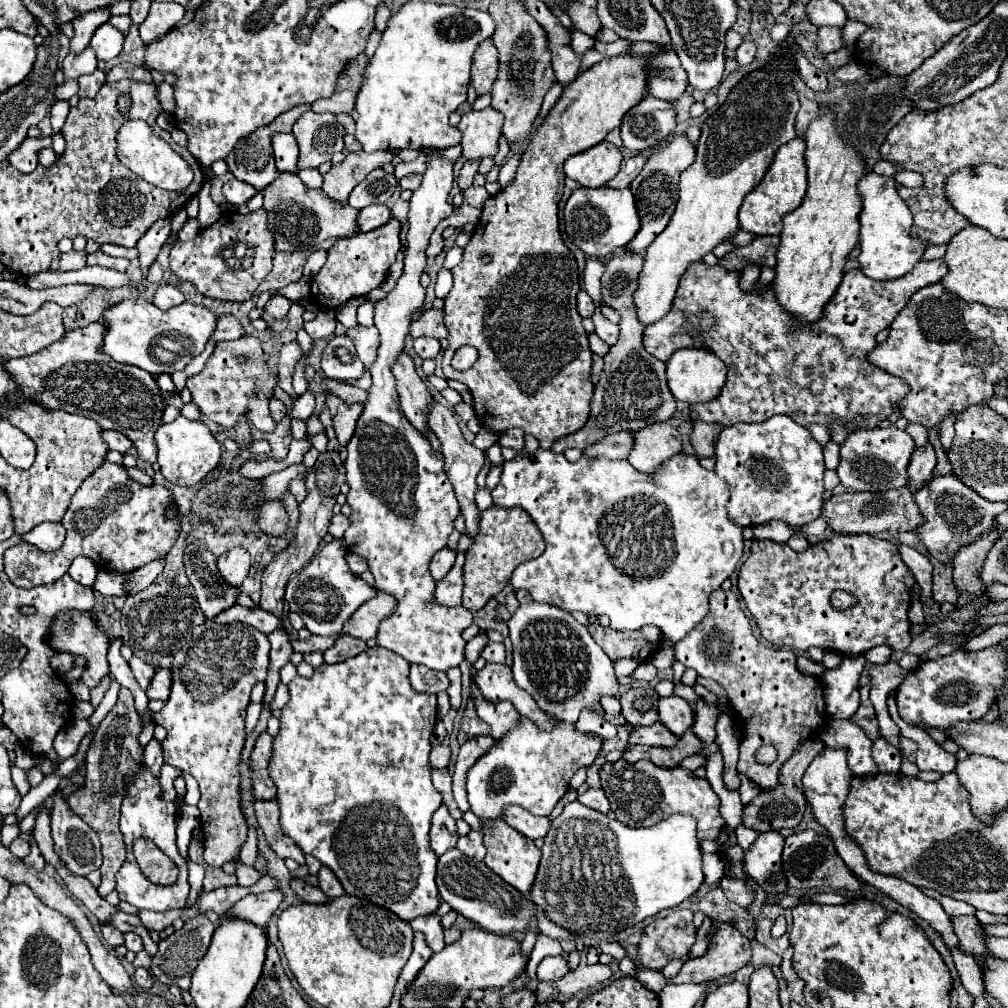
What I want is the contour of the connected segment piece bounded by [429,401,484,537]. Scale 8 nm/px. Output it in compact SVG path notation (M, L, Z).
M433 401L431 403L431 425L429 427L439 437L441 451L443 451L443 457L445 457L445 473L449 477L449 481L451 481L451 485L455 489L457 501L461 505L461 515L465 517L465 523L467 523L467 535L475 537L477 531L479 531L479 509L475 505L475 491L477 491L475 477L477 477L479 469L483 467L484 452L463 439L463 433L461 433L459 425L457 425L457 417L455 417L451 407L445 407L445 405Z

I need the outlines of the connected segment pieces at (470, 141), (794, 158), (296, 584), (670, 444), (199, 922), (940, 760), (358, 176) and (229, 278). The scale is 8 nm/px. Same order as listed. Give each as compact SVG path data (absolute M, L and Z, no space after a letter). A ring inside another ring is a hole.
M493 107L483 111L469 111L461 117L459 129L463 131L463 157L465 159L483 159L497 153L497 139L503 127L503 113Z
M793 139L785 143L777 155L769 171L765 173L763 181L745 197L739 209L739 227L753 235L779 235L781 233L781 219L785 213L795 211L807 189L807 167L805 167L805 141Z
M333 539L327 543L309 565L305 565L301 571L293 573L293 577L287 583L285 601L289 603L289 609L295 611L303 621L305 627L313 635L327 635L337 637L343 629L343 623L351 617L351 613L363 605L365 601L373 599L377 591L369 587L361 577L353 575L347 561L347 545L343 539Z
M669 423L647 425L635 431L635 445L627 461L641 473L651 473L665 459L681 453L681 435Z
M199 913L199 915L191 917L179 931L175 931L167 939L159 941L159 951L157 951L157 955L153 957L153 963L151 963L153 975L165 985L177 985L181 991L189 989L195 965L205 955L205 951L211 943L213 931L215 931L215 925L209 921L209 917L205 913Z
M893 693L887 695L887 711L891 715L891 719L899 725L901 735L913 739L919 749L917 749L917 767L919 771L939 771L939 773L951 773L957 767L957 757L947 753L941 745L937 745L923 729L915 727L915 725L907 725L903 723L903 719L897 715L897 707L895 707L895 697Z
M377 151L377 153L349 153L341 163L333 165L329 173L323 175L323 191L329 199L347 203L349 193L357 183L361 183L373 169L391 163L395 157L393 151Z
M225 211L213 225L201 229L191 241L177 241L169 255L171 271L193 283L203 295L223 301L245 301L267 277L273 263L273 235L267 227L267 211Z

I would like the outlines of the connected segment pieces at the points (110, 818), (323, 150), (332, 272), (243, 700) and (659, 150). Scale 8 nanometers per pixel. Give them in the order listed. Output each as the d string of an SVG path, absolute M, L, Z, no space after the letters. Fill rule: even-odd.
M129 689L119 691L119 699L109 715L101 721L95 737L87 749L87 777L81 789L73 791L67 799L73 813L77 813L89 827L93 827L101 839L103 862L101 865L101 887L97 889L103 897L116 887L115 876L126 858L126 847L123 833L119 829L119 807L123 801L123 793L127 793L127 777L133 777L143 765L143 747L137 737L141 733L143 723L139 721L137 709L133 705L133 697Z
M303 113L293 125L293 135L299 145L299 169L319 167L343 151L345 129L333 113Z
M391 217L391 221L387 225L381 225L379 229L337 239L329 249L327 263L313 277L313 291L317 303L325 309L337 309L349 297L367 295L371 289L379 287L387 277L387 271L395 263L395 257L401 249L399 231L401 231L401 223L395 217Z
M205 621L205 625L199 625L193 629L193 635L189 641L183 643L183 647L175 653L175 659L171 663L171 693L165 703L165 707L157 713L153 713L153 721L161 727L165 727L167 737L161 743L163 745L163 757L165 763L179 767L181 771L187 771L193 775L201 789L201 829L203 829L203 859L211 867L221 867L227 861L235 861L239 857L241 845L247 841L247 825L245 817L239 809L239 761L241 761L241 749L245 745L245 721L241 717L241 711L249 703L249 693L257 681L265 681L267 677L267 665L269 665L269 639L265 633L251 629L249 625L237 625L237 623L215 623Z
M685 133L673 135L671 139L667 139L667 143L655 147L653 155L645 163L645 169L631 183L631 191L635 195L637 209L639 209L639 215L641 215L641 229L633 237L633 241L627 245L627 249L635 251L635 253L647 249L653 243L653 239L667 227L667 223L669 223L669 219L675 211L677 199L679 199L679 193L677 193L679 191L677 189L679 187L679 175L695 161L695 155L697 155L695 143L691 143Z

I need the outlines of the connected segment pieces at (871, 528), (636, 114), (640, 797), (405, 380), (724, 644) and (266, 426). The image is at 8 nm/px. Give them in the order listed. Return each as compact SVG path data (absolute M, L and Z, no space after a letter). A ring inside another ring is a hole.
M891 489L881 493L843 493L831 495L821 509L821 517L825 517L827 527L841 535L877 535L881 531L911 531L915 529L923 517L913 501L913 493L909 489Z
M645 95L639 105L629 109L619 127L623 145L631 151L643 151L661 143L675 129L675 109L663 99Z
M615 761L601 767L601 787L607 793L611 811L615 817L629 827L649 827L659 819L673 813L689 813L697 819L699 839L717 839L725 821L719 815L719 797L711 789L707 779L695 777L689 769L673 767L663 769L651 761Z
M403 349L403 353L395 359L395 365L391 365L391 371L397 383L401 411L417 431L425 433L429 421L427 407L431 403L431 393L427 391L423 379L417 375L413 357Z
M717 589L709 597L709 613L707 617L679 641L679 645L673 645L675 649L675 659L679 659L685 667L695 669L701 677L709 677L717 683L723 685L723 689L729 693L735 717L739 727L743 729L743 739L741 739L741 753L739 753L739 773L743 773L749 781L759 785L761 789L771 789L779 781L779 769L781 765L791 757L795 747L809 739L813 733L819 733L821 723L825 723L827 713L825 713L825 701L823 701L823 691L819 685L817 677L809 677L797 671L795 667L795 653L791 649L777 649L777 647L765 647L761 645L753 631L751 623L745 617L745 613L739 607L739 599L733 591L723 591ZM763 745L773 745L777 749L777 759L769 765L757 763L755 753Z
M243 335L235 341L219 341L203 371L187 379L187 387L199 411L213 423L233 429L239 417L247 415L247 419L259 431L271 433L275 429L275 421L269 415L269 399L273 397L277 381L277 373L273 373L265 363L261 343L253 335ZM241 355L249 355L249 361L245 365L239 363Z

